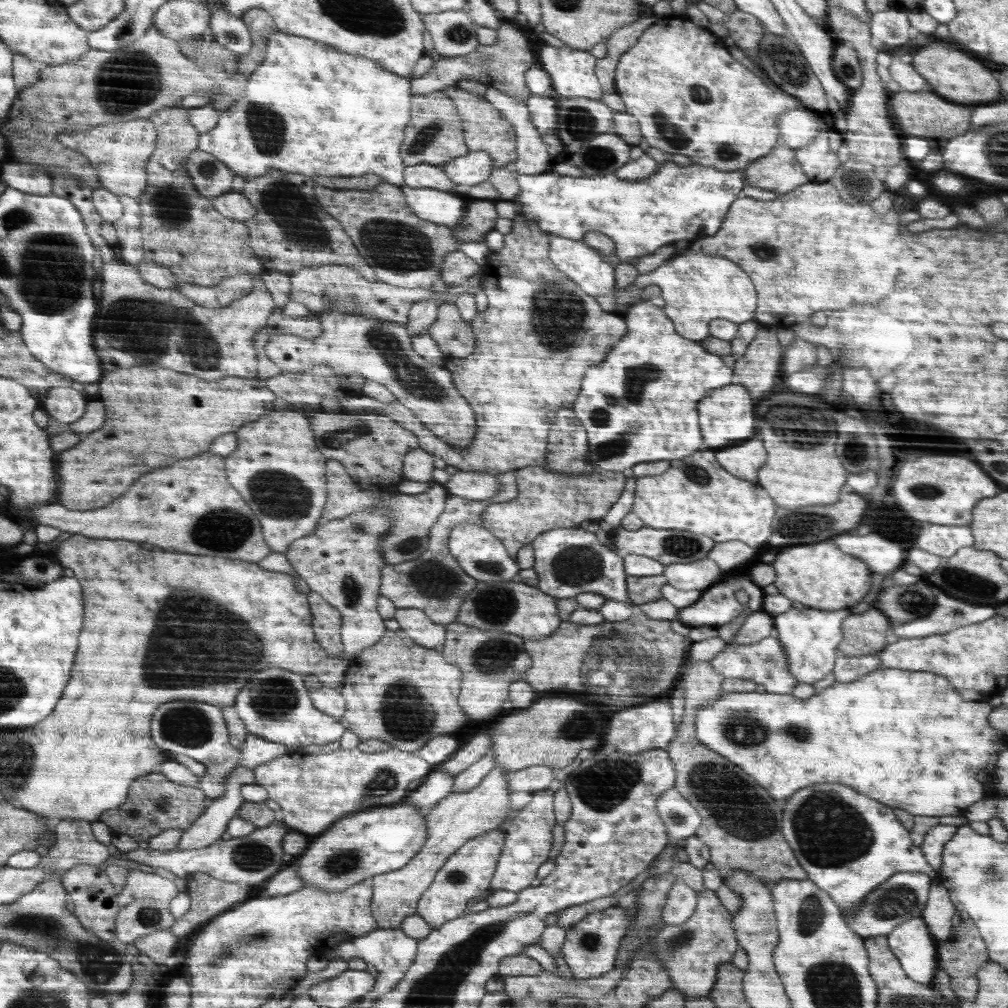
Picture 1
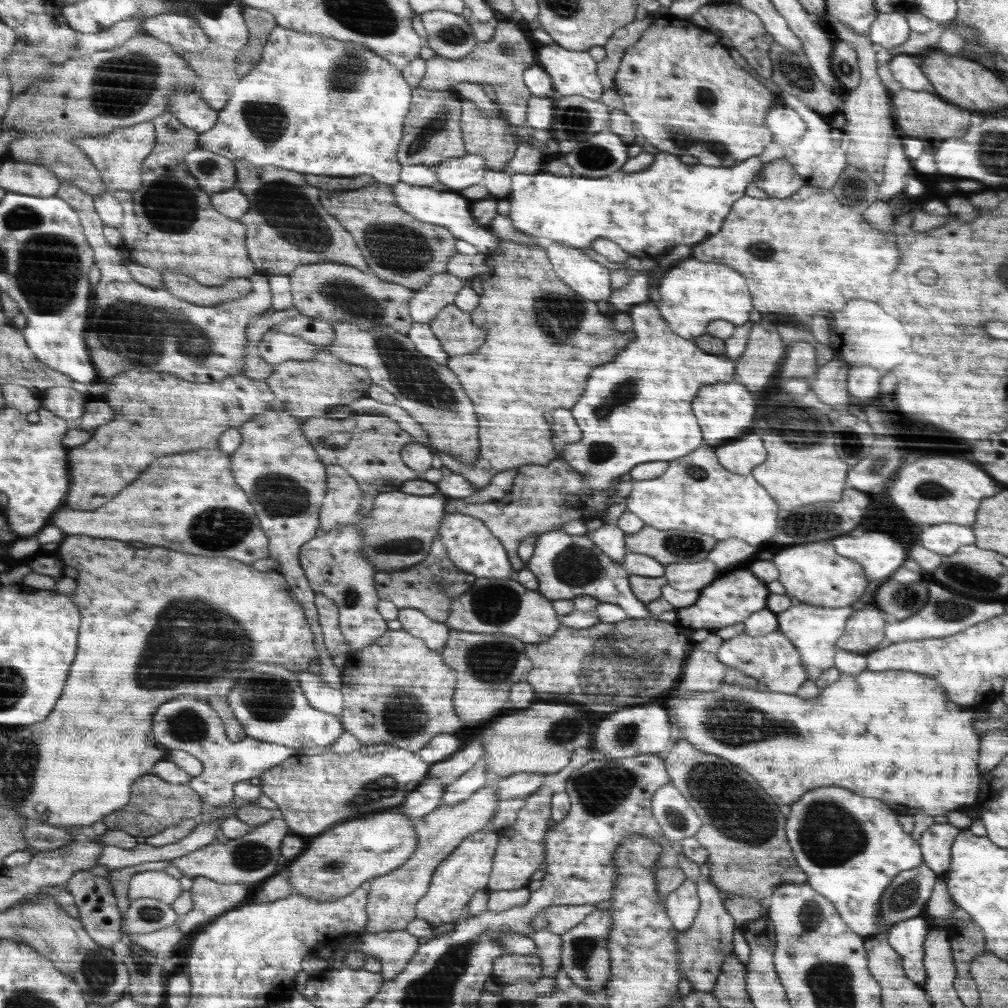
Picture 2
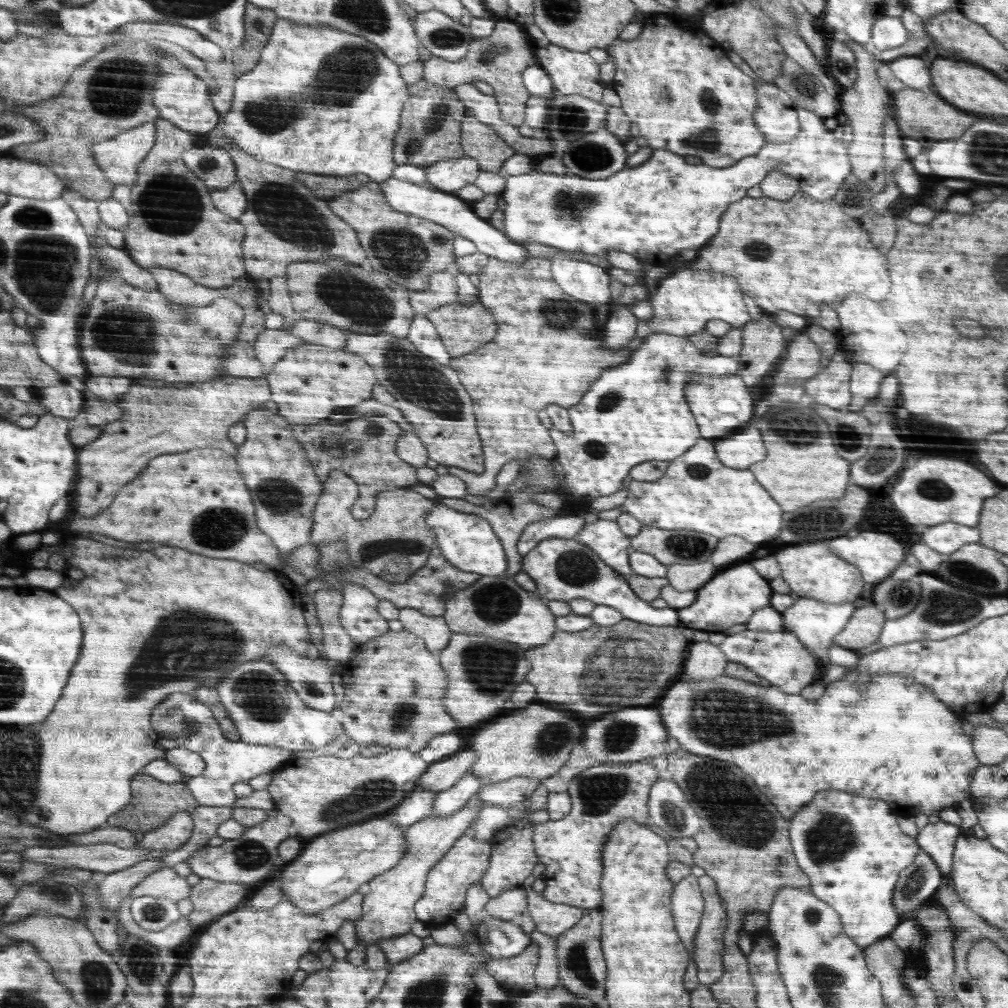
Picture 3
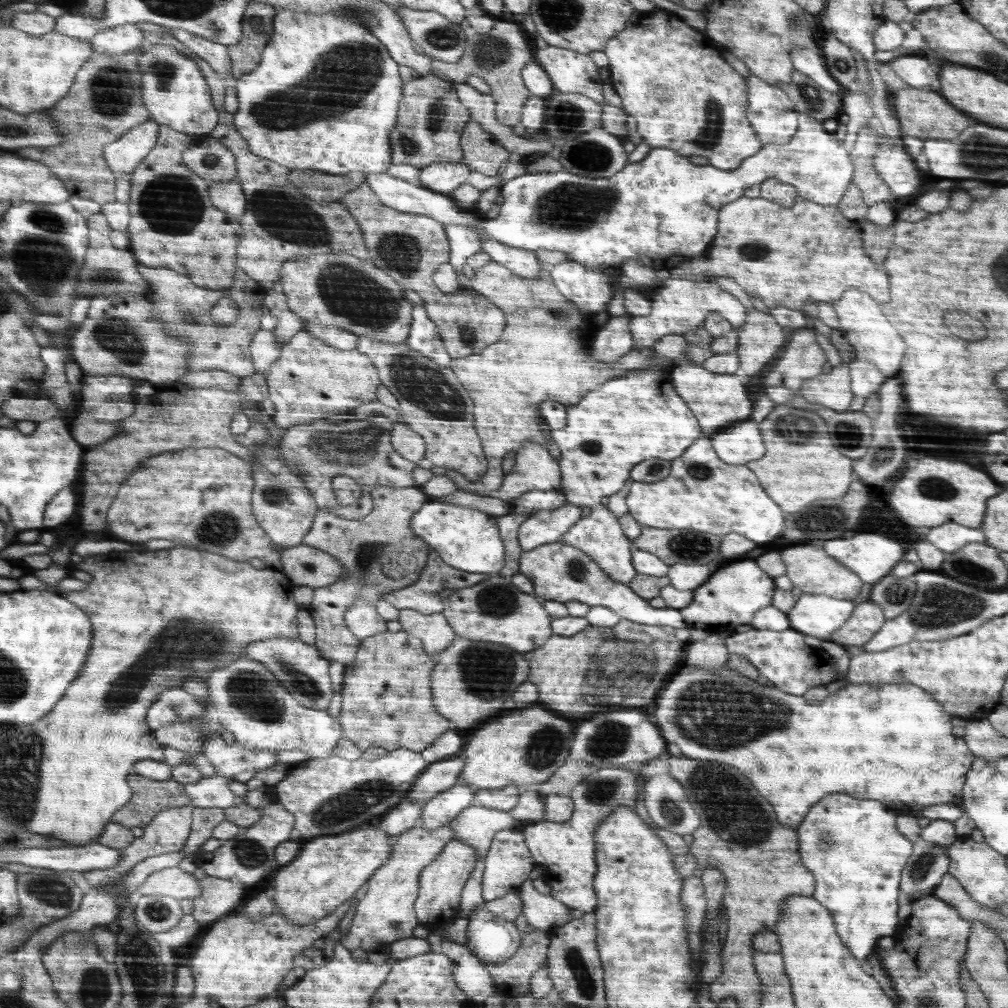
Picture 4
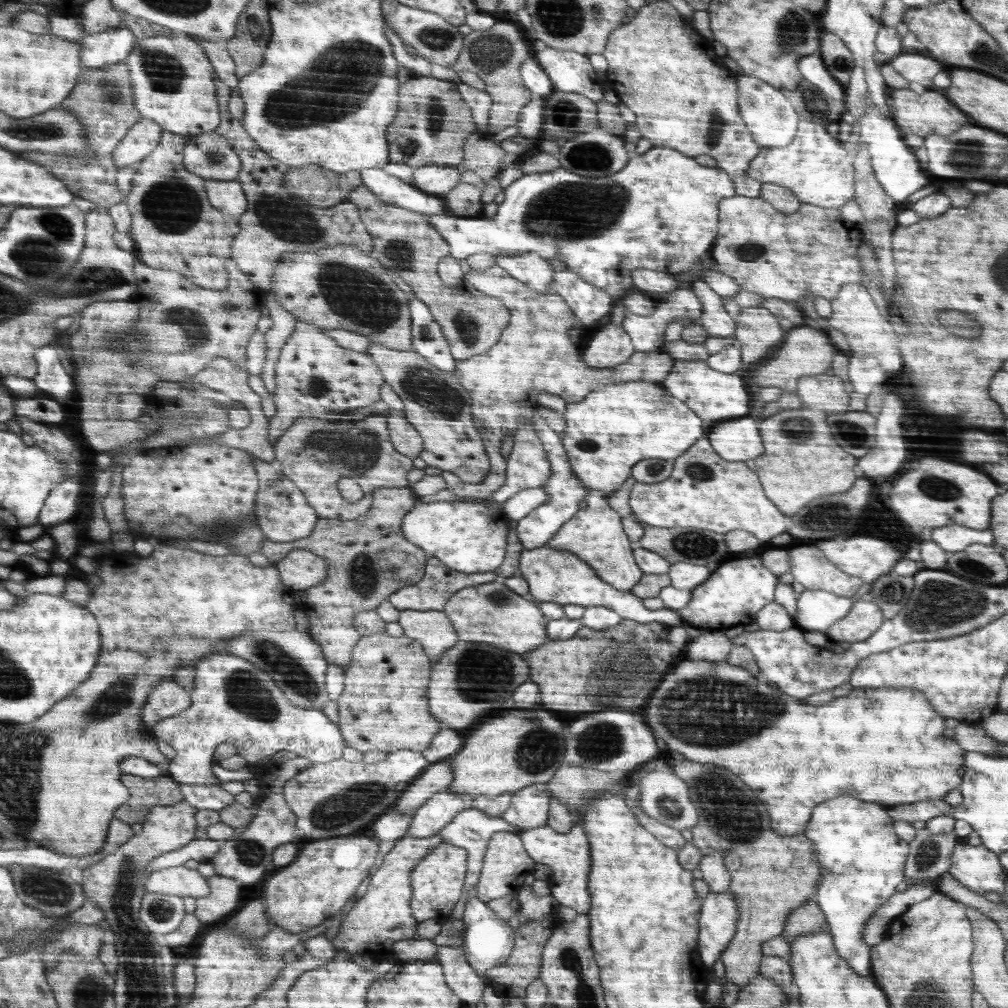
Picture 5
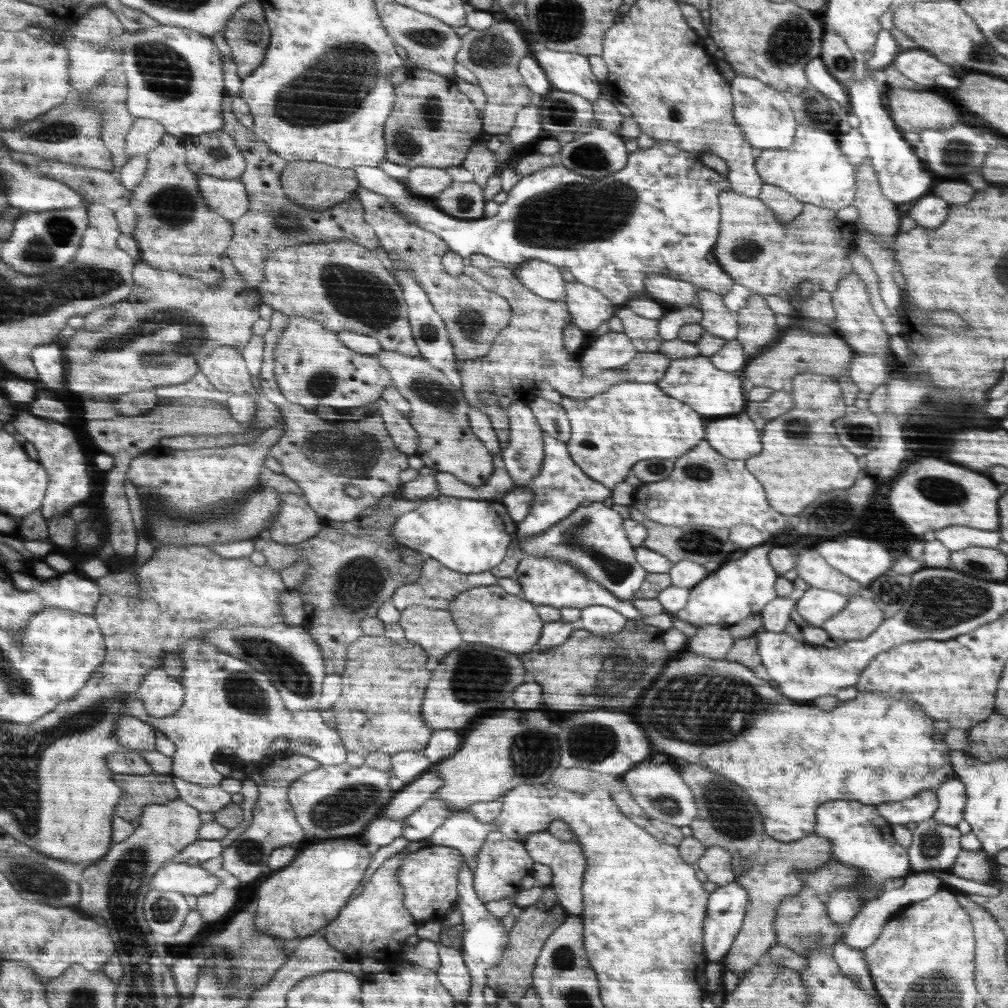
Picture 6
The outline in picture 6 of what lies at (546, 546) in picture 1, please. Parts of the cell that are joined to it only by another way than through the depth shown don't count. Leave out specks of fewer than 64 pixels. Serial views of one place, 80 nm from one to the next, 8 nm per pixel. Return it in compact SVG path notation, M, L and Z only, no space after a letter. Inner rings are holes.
M525 554L518 563L514 577L520 583L524 591L524 601L529 601L538 607L540 604L554 606L554 608L586 608L586 606L608 606L616 610L628 619L641 618L640 612L634 608L633 600L620 600L609 590L606 590L598 581L586 576L580 569L573 567L570 563L553 559Z

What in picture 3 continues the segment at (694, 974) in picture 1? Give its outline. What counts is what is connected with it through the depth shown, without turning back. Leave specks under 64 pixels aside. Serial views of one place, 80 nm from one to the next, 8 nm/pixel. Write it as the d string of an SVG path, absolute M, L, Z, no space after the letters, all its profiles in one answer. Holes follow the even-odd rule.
M707 874L697 879L704 899L704 908L700 926L693 938L694 952L692 952L692 957L690 958L696 964L696 968L698 968L696 972L698 973L700 985L710 986L724 975L725 931L728 930L729 926L728 910L722 907L722 899L716 880Z

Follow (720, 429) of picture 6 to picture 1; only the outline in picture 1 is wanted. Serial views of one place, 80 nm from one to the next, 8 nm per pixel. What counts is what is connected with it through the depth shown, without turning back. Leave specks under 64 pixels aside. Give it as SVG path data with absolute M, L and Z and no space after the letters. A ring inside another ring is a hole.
M750 438L740 446L718 450L717 460L734 476L756 482L756 474L766 462L766 450L762 446L762 440Z

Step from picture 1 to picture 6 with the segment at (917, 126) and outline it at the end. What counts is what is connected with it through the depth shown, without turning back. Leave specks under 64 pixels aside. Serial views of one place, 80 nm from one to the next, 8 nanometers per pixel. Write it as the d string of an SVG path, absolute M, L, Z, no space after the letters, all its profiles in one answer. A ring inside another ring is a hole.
M894 88L888 94L887 106L894 124L904 134L908 132L908 124L910 132L920 134L924 128L944 130L952 128L956 122L962 122L958 110L948 100L932 92Z

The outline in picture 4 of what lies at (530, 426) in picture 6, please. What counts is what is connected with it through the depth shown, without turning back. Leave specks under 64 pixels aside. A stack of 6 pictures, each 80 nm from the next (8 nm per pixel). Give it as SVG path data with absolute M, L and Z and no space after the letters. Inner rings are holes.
M523 442L523 448L516 452L514 467L505 476L501 488L492 495L509 503L530 490L560 488L561 472L557 462L537 442Z

